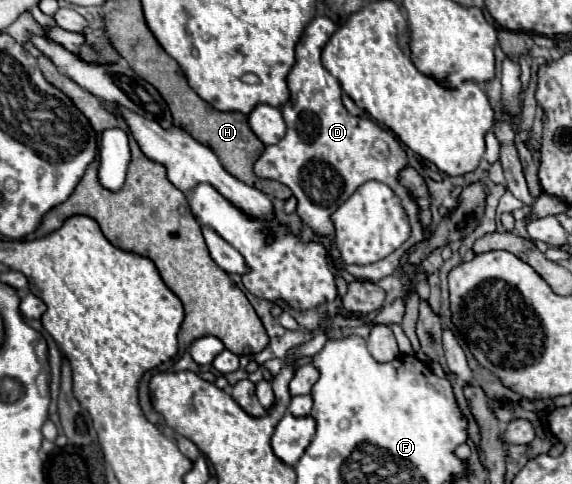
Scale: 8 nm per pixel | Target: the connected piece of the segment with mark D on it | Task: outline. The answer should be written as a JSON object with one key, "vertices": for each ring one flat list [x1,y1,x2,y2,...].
{"vertices":[[316,16,306,26,304,36,296,44,296,62,288,74,290,100,282,106,282,116,288,128,286,136,278,144,264,148,262,156,254,164,254,174,258,178,272,178,286,184,292,190,292,194,298,198,298,208,296,208,298,216,320,236,322,234,330,236,334,232,330,224,330,214,344,200,348,200,360,184,368,180,378,180,390,186,394,194,400,198,402,208,408,216,412,228,410,238,390,256,374,264,346,266,346,270,354,278,378,282,386,276,392,276,400,268,400,258,412,246,424,240,424,232,418,224,418,206,412,202,406,188,398,182,398,172,408,164,404,148,400,146,396,136,390,130,382,128,378,122,370,118,352,116,342,104,340,82,320,64,320,52,334,32,336,32,336,24,326,16]]}

